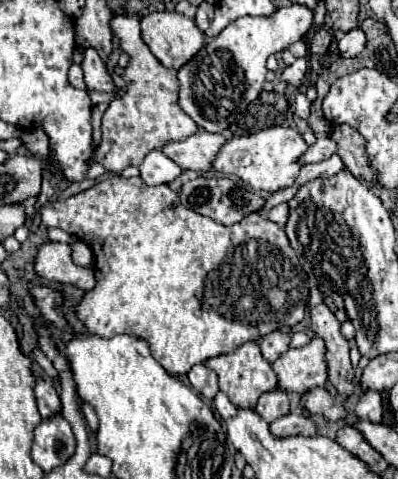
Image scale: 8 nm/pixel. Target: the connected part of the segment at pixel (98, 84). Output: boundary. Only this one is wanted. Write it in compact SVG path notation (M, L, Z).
M87 47L83 53L83 63L81 69L85 73L85 83L87 89L95 89L95 91L105 91L111 93L113 91L113 81L111 75L107 73L101 57L95 53L95 49Z

